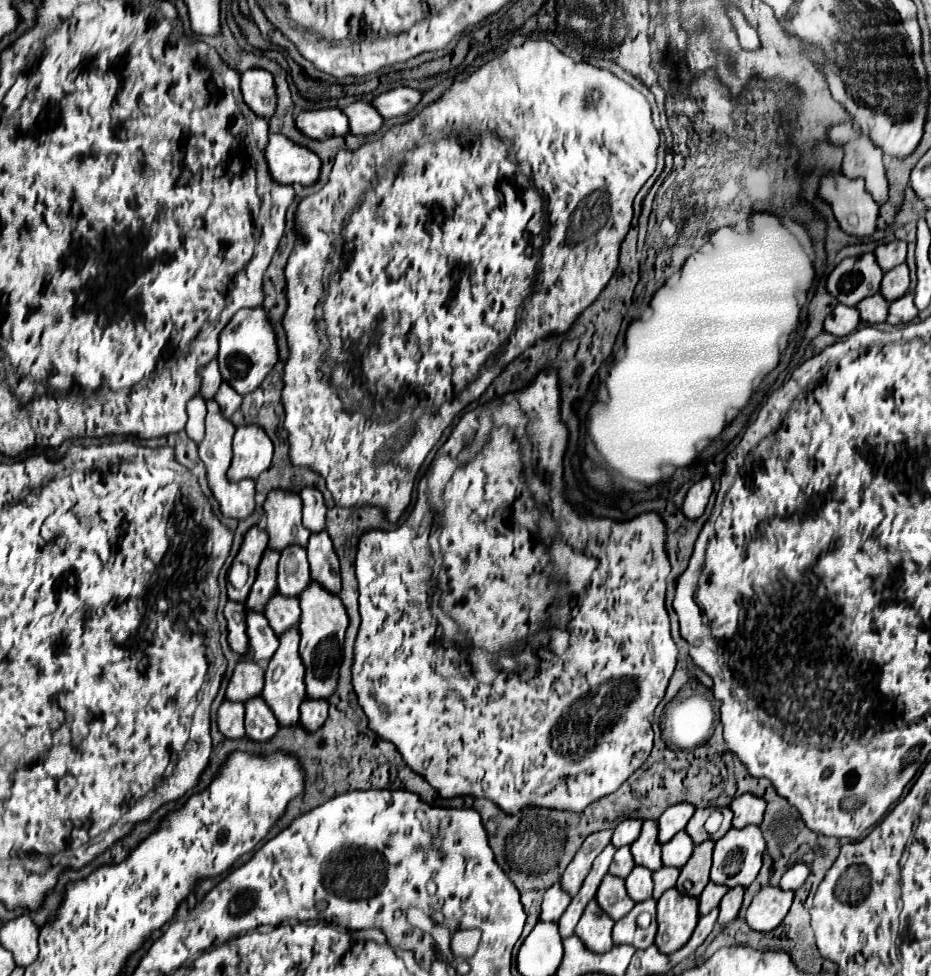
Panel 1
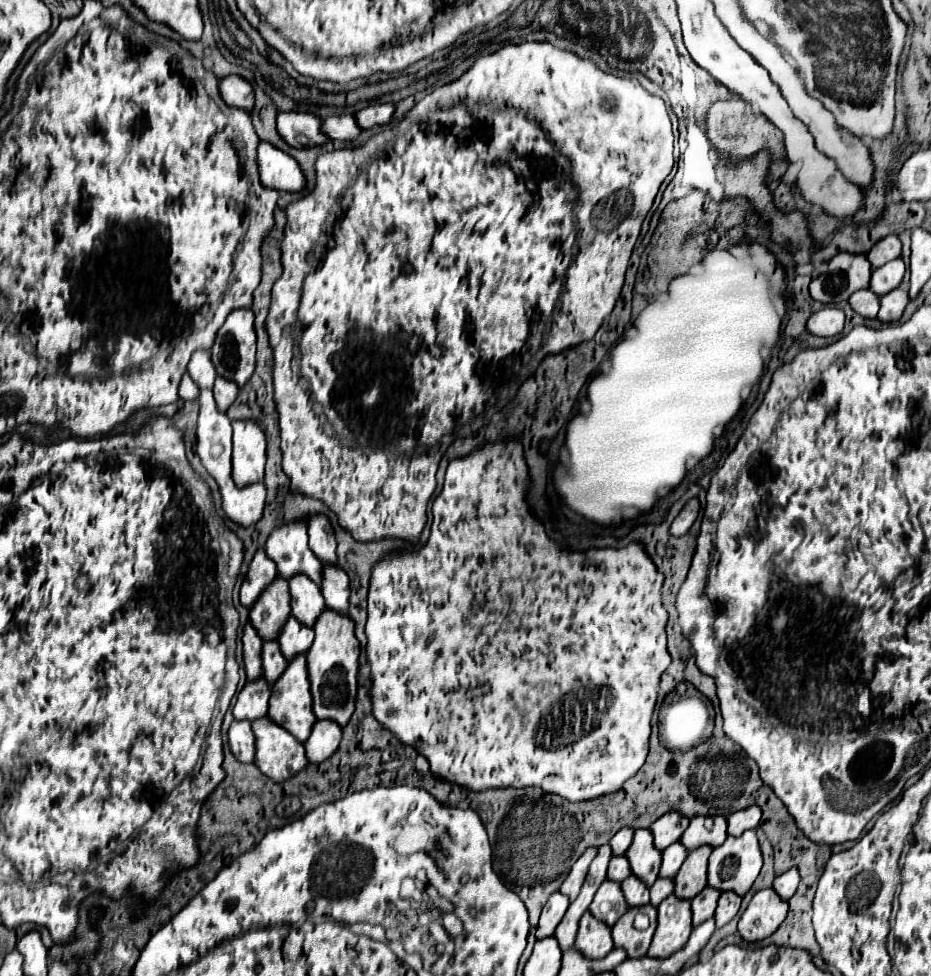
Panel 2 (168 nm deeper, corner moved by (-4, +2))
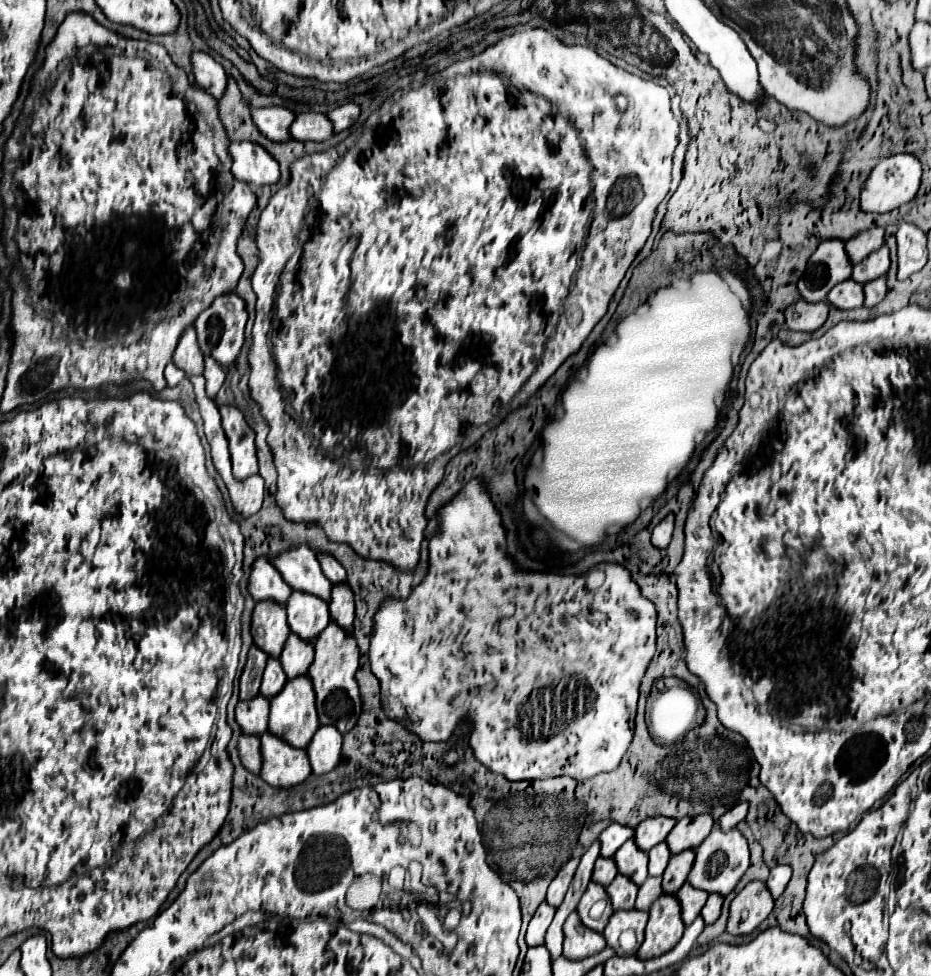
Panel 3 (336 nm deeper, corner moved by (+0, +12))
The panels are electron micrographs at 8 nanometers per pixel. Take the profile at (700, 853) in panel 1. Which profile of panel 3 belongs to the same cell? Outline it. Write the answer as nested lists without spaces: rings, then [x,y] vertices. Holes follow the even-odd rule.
[[[685,850],[681,854],[671,856],[669,866],[665,868],[665,874],[663,874],[663,892],[665,894],[675,894],[685,884],[687,874],[693,866],[693,858],[695,858],[693,850]]]

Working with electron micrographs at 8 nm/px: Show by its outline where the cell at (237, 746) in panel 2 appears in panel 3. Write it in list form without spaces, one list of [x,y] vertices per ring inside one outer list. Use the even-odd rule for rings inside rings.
[[[241,734],[239,738],[239,758],[245,764],[245,768],[253,774],[259,774],[261,770],[261,744],[259,738]]]

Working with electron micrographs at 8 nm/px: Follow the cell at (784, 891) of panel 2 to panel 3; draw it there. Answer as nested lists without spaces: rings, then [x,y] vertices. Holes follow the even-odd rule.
[[[775,866],[775,868],[771,870],[771,876],[769,876],[769,880],[767,880],[767,890],[771,892],[771,896],[773,896],[775,900],[783,894],[789,878],[791,878],[791,868],[789,868],[789,866]]]

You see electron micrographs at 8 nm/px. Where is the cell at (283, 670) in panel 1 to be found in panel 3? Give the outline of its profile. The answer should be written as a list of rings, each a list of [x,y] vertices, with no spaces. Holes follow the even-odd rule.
[[[309,676],[293,678],[285,684],[285,688],[271,700],[271,714],[269,714],[269,732],[279,740],[287,742],[293,748],[305,750],[319,728],[317,710],[315,710],[315,692],[311,686]]]

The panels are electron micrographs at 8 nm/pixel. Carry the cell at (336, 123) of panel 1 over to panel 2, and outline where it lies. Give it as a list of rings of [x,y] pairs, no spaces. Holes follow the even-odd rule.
[[[279,112],[277,130],[289,146],[321,146],[329,140],[321,130],[321,122],[323,120],[319,116],[309,112]]]

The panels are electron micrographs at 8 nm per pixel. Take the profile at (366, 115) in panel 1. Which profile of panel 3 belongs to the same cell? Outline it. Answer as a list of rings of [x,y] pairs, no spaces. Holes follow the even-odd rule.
[[[305,112],[295,116],[293,124],[289,126],[289,134],[293,140],[299,140],[299,142],[307,142],[307,140],[323,142],[333,136],[333,124],[327,120],[325,114]]]

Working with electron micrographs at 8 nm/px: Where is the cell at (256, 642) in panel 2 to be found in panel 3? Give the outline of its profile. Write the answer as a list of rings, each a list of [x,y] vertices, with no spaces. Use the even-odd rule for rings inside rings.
[[[251,646],[249,656],[247,656],[247,664],[243,668],[241,682],[239,682],[239,700],[251,700],[253,696],[259,694],[261,676],[263,676],[267,658],[269,656],[265,652],[261,652],[257,646]]]

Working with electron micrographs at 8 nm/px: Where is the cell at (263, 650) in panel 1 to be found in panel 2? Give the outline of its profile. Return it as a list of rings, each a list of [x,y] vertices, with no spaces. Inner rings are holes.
[[[263,642],[263,676],[267,678],[269,684],[273,684],[281,672],[285,670],[287,660],[281,654],[281,648],[277,642]]]

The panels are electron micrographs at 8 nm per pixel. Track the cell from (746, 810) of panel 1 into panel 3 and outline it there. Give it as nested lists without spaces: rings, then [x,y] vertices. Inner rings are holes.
[[[741,802],[741,804],[737,804],[737,806],[733,806],[731,810],[727,810],[723,816],[721,816],[721,820],[719,820],[719,824],[721,824],[721,830],[731,830],[731,828],[735,828],[743,818],[747,816],[747,804],[745,802]]]

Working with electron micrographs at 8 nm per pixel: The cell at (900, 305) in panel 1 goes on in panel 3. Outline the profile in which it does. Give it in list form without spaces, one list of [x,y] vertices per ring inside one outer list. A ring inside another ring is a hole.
[[[881,276],[877,280],[871,280],[869,284],[863,284],[863,294],[865,294],[865,300],[863,300],[863,306],[865,308],[877,306],[885,298],[885,294],[887,294],[885,276]]]

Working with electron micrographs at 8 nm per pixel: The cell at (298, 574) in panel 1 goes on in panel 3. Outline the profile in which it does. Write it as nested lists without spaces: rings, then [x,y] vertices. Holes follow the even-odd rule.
[[[295,590],[285,608],[291,632],[305,642],[315,642],[319,632],[323,632],[331,622],[329,608],[325,606],[325,602],[305,592]]]

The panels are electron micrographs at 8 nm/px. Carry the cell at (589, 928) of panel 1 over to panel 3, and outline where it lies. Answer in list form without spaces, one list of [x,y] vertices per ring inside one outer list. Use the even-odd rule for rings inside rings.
[[[571,912],[563,926],[565,944],[563,944],[563,956],[571,960],[581,960],[585,956],[593,956],[605,948],[605,938],[597,934],[591,928],[585,928],[581,924],[577,912]]]

